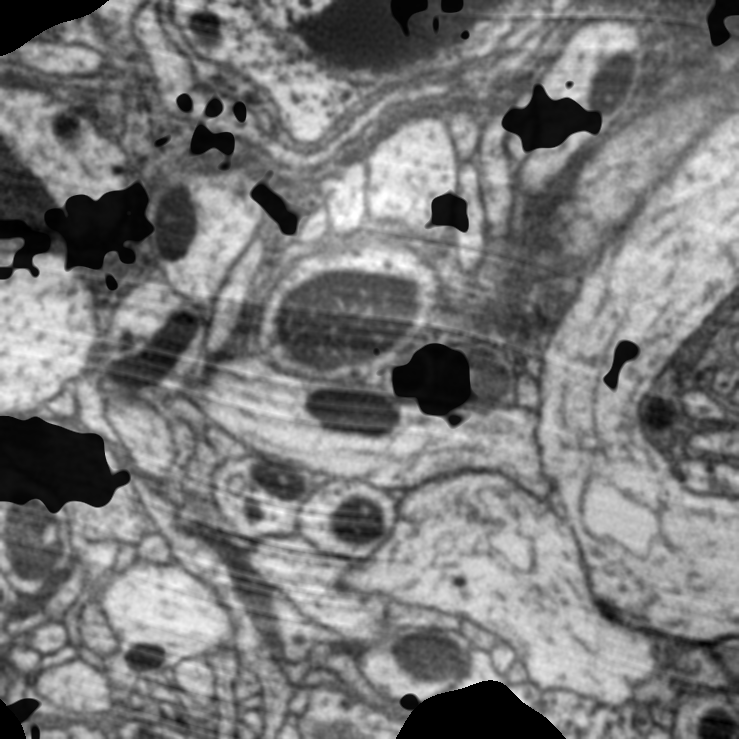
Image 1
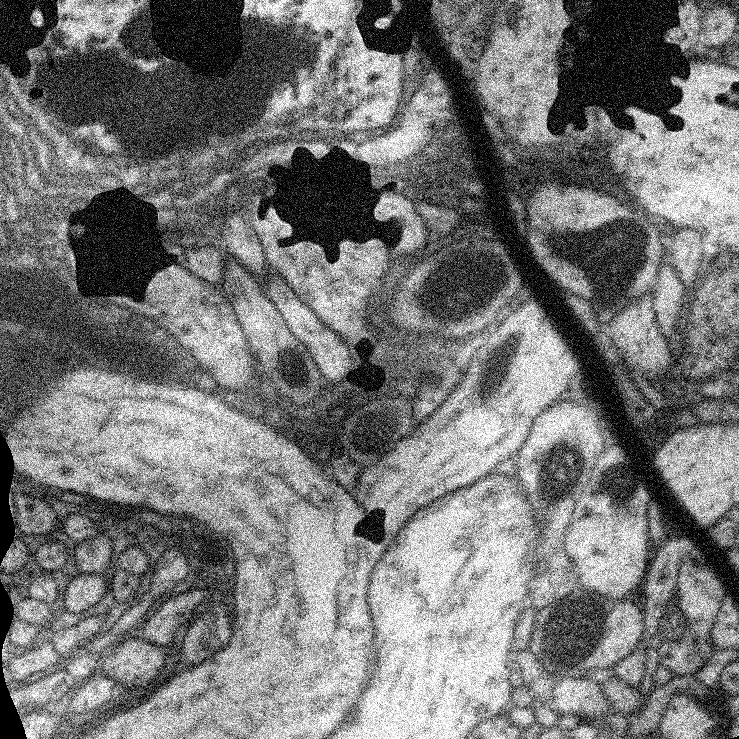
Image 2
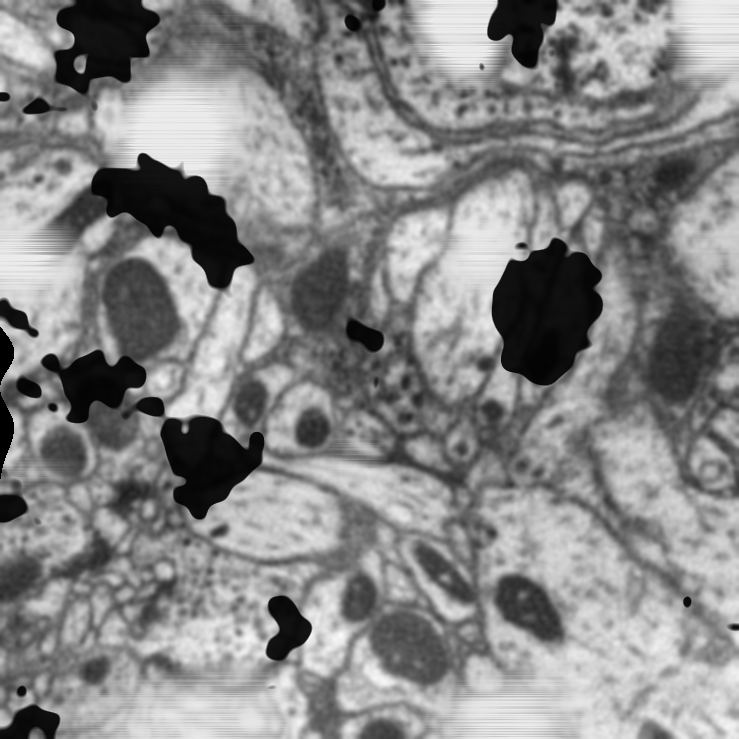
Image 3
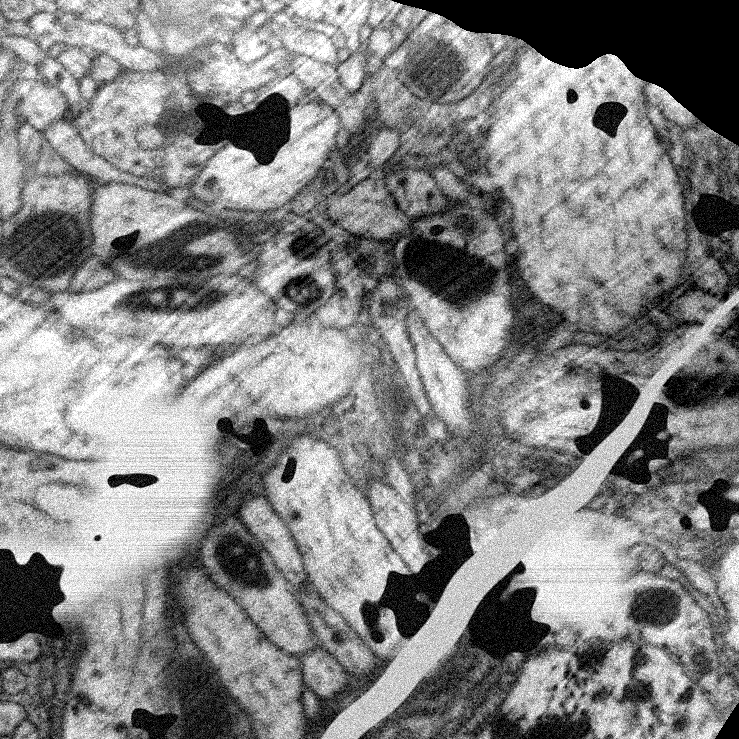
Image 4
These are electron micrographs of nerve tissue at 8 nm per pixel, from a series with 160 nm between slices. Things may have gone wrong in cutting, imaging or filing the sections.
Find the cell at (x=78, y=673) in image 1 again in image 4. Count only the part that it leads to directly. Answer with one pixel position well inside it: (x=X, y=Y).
(x=346, y=8)

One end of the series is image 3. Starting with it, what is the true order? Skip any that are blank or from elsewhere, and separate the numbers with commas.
3, 4, 2, 1

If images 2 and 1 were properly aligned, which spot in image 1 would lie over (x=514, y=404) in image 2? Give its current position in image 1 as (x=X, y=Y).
(x=371, y=450)

